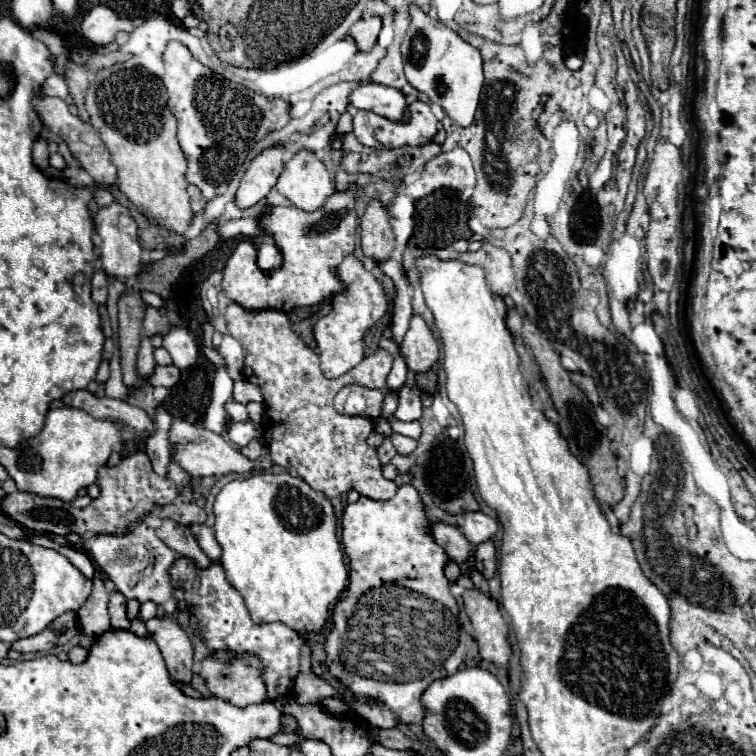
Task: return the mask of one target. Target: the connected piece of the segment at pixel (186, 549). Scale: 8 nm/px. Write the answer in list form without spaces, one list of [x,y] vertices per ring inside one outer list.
[[[165,518],[165,520],[161,520],[161,526],[155,528],[155,532],[157,532],[157,536],[159,536],[169,548],[173,548],[179,556],[189,556],[189,558],[193,558],[199,568],[207,568],[207,566],[209,566],[209,558],[205,556],[205,552],[201,552],[197,540],[193,538],[193,534],[189,532],[187,526]]]

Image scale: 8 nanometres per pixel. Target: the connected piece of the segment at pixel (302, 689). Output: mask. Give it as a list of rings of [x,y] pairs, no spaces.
[[[307,642],[301,646],[301,674],[295,680],[293,692],[299,704],[317,704],[325,696],[335,696],[335,688],[311,672],[311,650]]]

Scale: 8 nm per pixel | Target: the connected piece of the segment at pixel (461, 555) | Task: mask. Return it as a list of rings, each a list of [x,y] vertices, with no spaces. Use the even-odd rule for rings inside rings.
[[[437,522],[431,526],[433,528],[433,536],[437,540],[437,544],[441,544],[445,548],[445,552],[449,554],[449,558],[457,564],[463,564],[471,552],[473,552],[473,544],[461,534],[459,528]]]

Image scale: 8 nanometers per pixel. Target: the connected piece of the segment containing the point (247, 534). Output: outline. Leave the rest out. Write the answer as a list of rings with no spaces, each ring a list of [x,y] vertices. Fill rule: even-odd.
[[[267,470],[243,480],[227,482],[215,498],[213,514],[213,530],[223,548],[221,564],[229,584],[243,596],[253,622],[285,622],[299,634],[321,632],[329,608],[347,586],[347,568],[337,540],[337,524],[331,502],[321,492],[313,490],[303,478],[291,478],[287,472]]]

